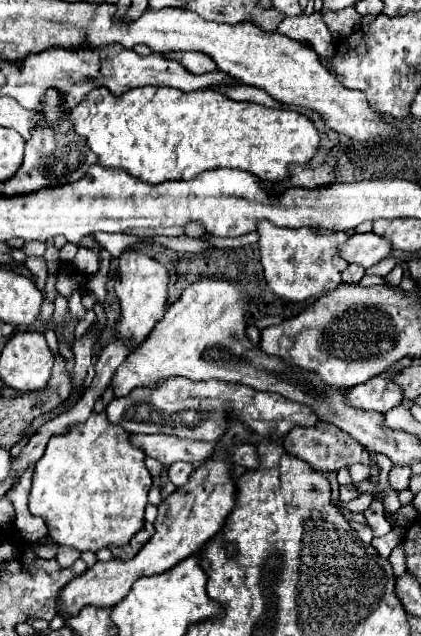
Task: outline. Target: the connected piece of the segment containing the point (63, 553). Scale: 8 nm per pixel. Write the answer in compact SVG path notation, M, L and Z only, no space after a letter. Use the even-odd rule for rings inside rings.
M59 547L57 551L57 561L61 567L71 567L81 553L77 553L77 549L69 549L69 547Z

